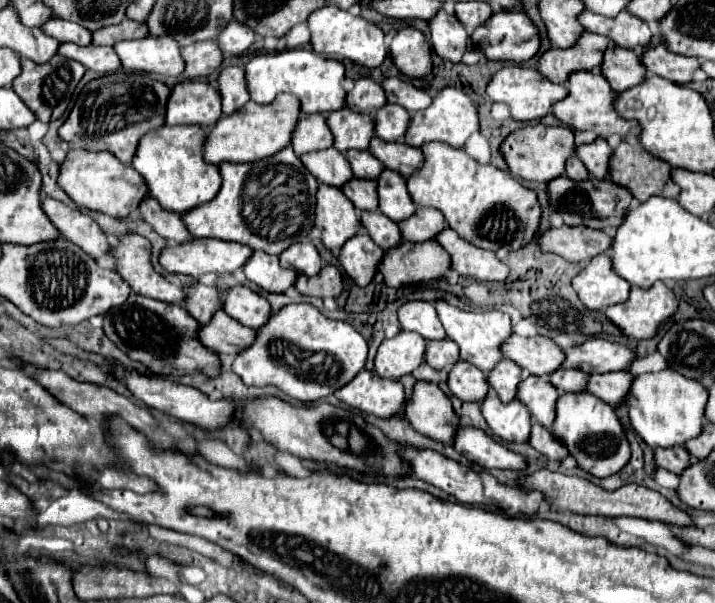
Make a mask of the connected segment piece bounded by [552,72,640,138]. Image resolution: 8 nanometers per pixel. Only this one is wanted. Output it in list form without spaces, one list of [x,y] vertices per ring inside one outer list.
[[[572,72],[570,80],[566,82],[568,96],[562,98],[562,102],[554,104],[552,114],[564,122],[566,126],[574,130],[594,130],[598,136],[608,138],[610,134],[632,134],[638,136],[640,126],[636,120],[624,120],[614,112],[614,96],[616,92],[606,84],[606,80],[600,76],[600,72]]]

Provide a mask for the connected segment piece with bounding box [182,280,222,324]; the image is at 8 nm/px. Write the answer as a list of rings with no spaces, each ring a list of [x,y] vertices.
[[[194,280],[190,284],[190,290],[186,294],[186,302],[182,302],[182,306],[188,308],[200,324],[206,324],[210,320],[208,316],[212,316],[212,312],[222,308],[222,304],[218,302],[218,290],[208,288],[198,280]]]

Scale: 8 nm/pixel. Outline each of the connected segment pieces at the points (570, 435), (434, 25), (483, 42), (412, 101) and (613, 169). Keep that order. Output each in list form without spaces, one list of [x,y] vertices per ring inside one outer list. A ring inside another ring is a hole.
[[[568,392],[558,398],[552,432],[554,436],[558,436],[558,440],[562,440],[562,444],[566,444],[570,456],[574,456],[578,466],[596,478],[616,474],[630,460],[630,446],[616,416],[616,410],[588,392]]]
[[[446,10],[438,12],[434,20],[428,20],[428,30],[430,30],[430,42],[434,46],[434,52],[440,58],[450,62],[462,60],[462,54],[470,44],[470,36],[454,14],[448,14]]]
[[[520,10],[520,12],[494,12],[486,24],[474,30],[472,40],[476,40],[476,48],[484,52],[488,60],[508,60],[508,62],[526,62],[530,60],[538,48],[540,48],[540,38],[538,38],[538,28],[532,24],[532,20]]]
[[[384,78],[382,88],[390,104],[400,104],[408,112],[424,110],[432,102],[432,98],[422,88],[416,88],[412,82],[406,82],[400,78]]]
[[[622,142],[614,154],[610,156],[610,180],[614,180],[614,184],[622,184],[630,190],[630,194],[638,200],[644,202],[650,196],[666,196],[666,198],[676,198],[680,194],[680,188],[672,182],[670,178],[670,164],[666,164],[664,160],[658,160],[656,156],[648,154],[638,142],[628,144]]]

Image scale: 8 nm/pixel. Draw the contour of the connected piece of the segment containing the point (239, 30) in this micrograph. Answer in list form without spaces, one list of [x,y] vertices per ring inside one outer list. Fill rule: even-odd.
[[[230,20],[230,24],[226,24],[226,28],[222,28],[222,36],[218,36],[216,42],[224,54],[238,56],[238,54],[244,54],[252,46],[254,38],[256,38],[256,34],[248,26],[240,24],[236,20]]]

